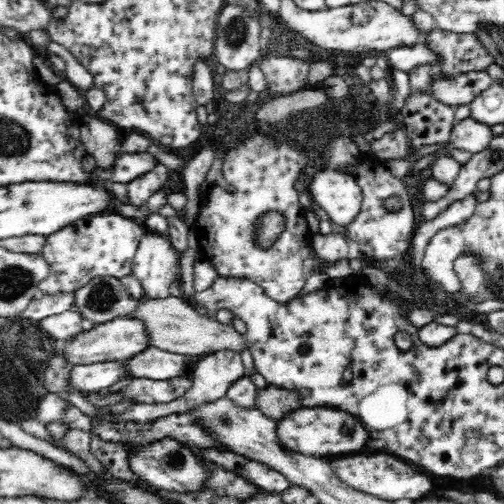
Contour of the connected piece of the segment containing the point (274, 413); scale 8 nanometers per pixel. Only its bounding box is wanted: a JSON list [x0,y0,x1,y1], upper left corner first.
[255,385,304,421]

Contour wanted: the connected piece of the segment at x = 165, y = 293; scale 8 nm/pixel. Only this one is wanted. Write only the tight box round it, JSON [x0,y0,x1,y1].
[131,231,180,299]

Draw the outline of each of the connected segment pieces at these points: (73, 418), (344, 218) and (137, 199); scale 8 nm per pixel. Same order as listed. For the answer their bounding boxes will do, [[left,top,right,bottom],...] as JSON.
[[36,392,90,432],[310,168,364,227],[128,163,168,208]]

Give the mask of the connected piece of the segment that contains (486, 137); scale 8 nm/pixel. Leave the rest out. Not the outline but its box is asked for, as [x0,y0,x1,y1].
[448,118,494,153]

